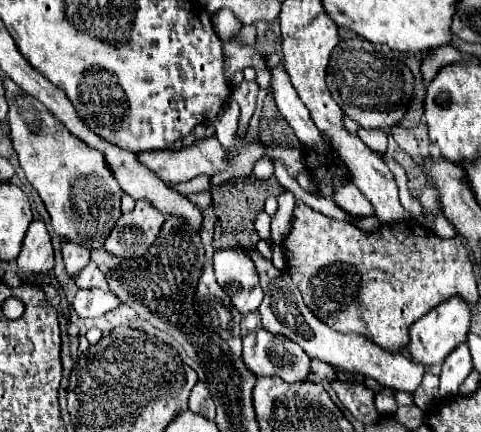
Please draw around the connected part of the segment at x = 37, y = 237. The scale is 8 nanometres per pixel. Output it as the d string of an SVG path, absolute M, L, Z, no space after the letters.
M44 222L30 224L16 262L24 274L48 274L54 268L54 252Z

